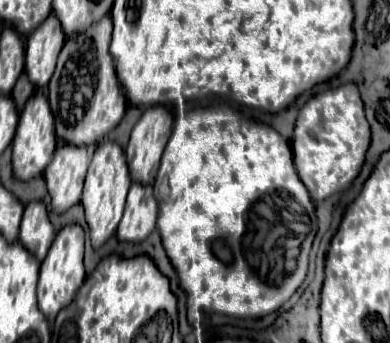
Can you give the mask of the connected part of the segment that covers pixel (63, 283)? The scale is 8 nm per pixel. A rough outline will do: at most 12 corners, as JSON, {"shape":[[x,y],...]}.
{"shape":[[70,223],[40,265],[38,307],[50,321],[86,271],[84,231]]}

